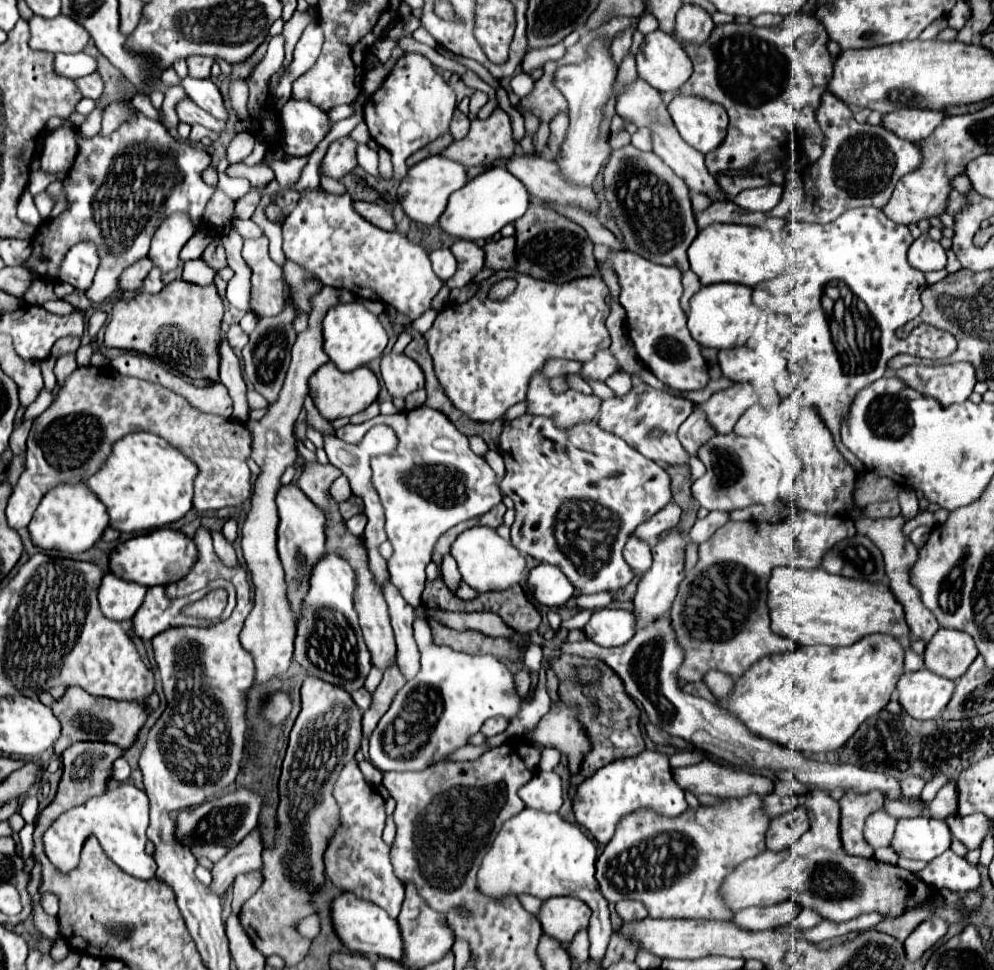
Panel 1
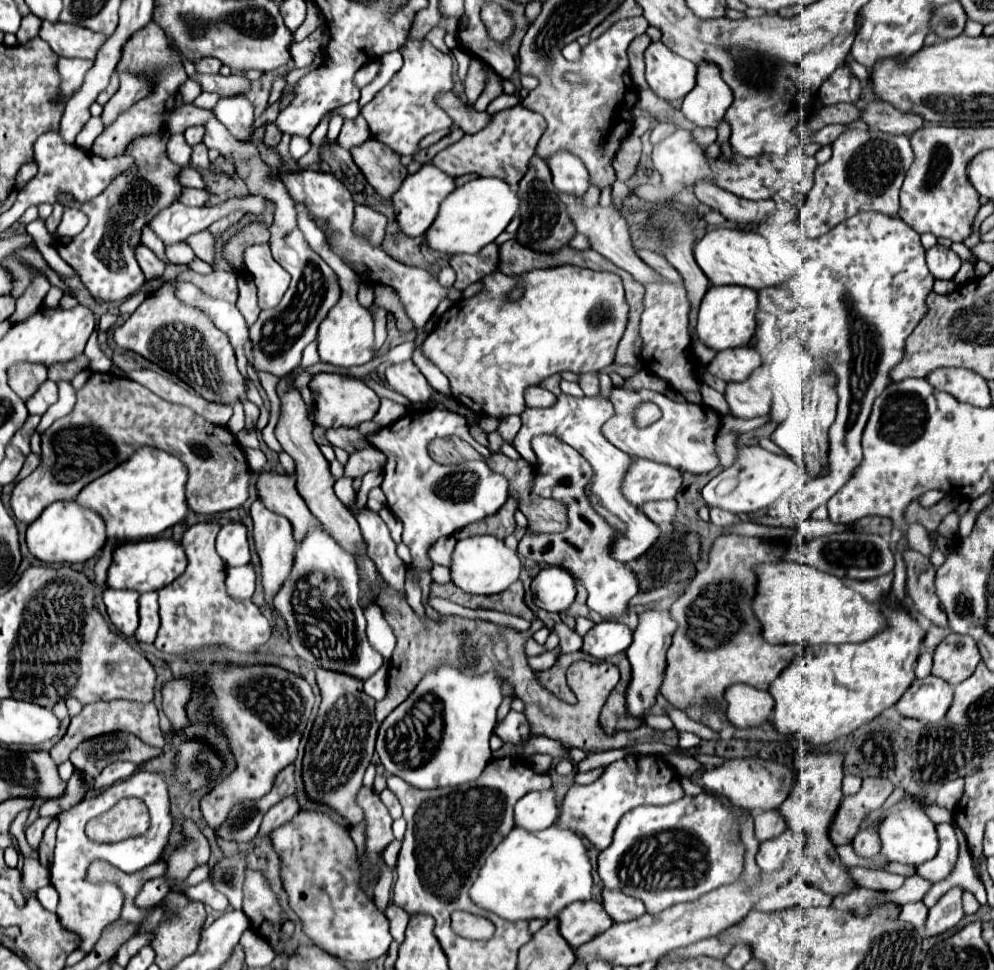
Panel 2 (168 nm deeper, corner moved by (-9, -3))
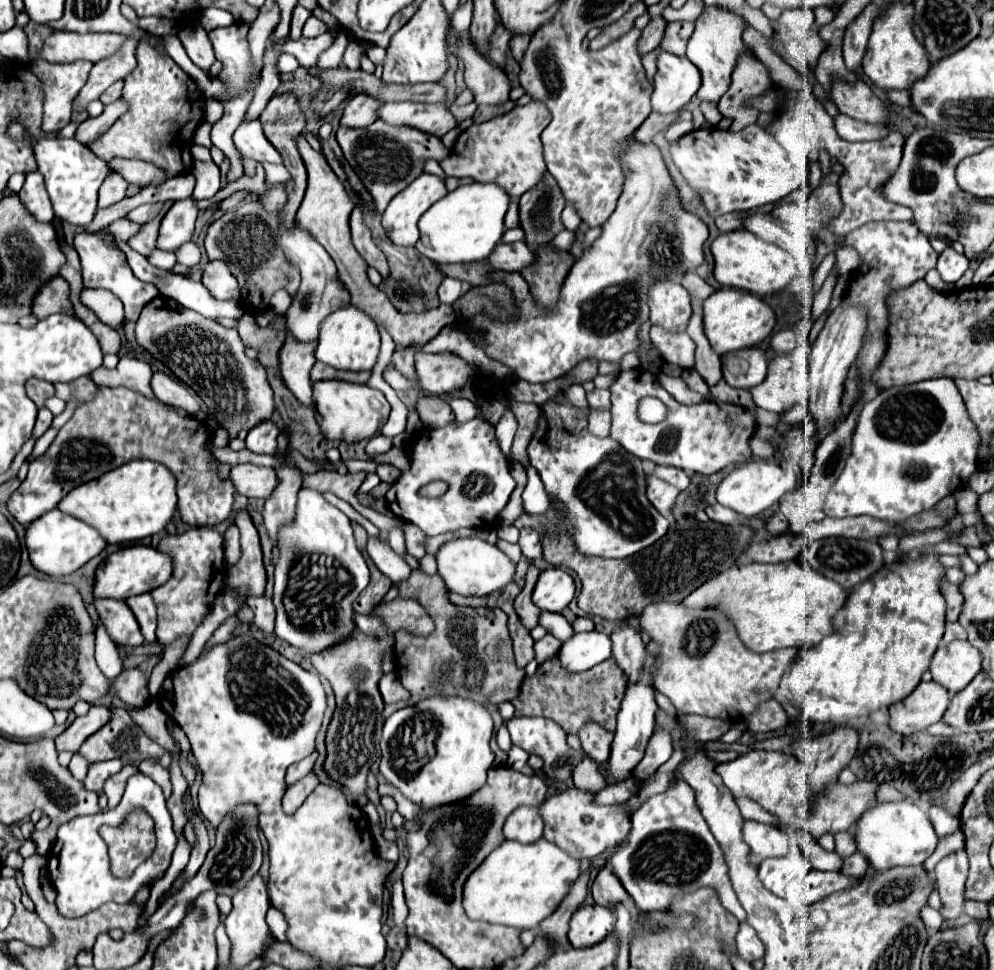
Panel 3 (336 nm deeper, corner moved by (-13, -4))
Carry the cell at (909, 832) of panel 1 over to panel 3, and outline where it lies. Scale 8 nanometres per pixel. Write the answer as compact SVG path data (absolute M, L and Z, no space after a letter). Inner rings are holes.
M909 800L901 802L883 802L869 808L855 824L855 846L857 852L865 856L869 868L889 870L895 866L919 866L923 864L937 846L937 834L931 826L927 814Z

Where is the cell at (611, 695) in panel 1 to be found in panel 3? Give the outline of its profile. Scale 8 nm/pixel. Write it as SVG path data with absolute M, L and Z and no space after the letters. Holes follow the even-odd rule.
M551 658L541 664L533 676L523 680L519 696L513 698L511 704L515 706L515 716L545 716L561 724L561 714L585 714L585 722L597 722L605 730L613 732L615 718L625 696L625 688L625 676L619 666L615 666L613 658L601 662L599 666L587 672L577 674L563 670L559 660Z

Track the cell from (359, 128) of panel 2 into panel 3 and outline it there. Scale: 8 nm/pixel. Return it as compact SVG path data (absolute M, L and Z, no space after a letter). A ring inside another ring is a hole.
M365 94L351 96L345 102L341 124L351 126L351 128L363 128L377 120L377 110L379 110L379 102L375 98L365 96Z

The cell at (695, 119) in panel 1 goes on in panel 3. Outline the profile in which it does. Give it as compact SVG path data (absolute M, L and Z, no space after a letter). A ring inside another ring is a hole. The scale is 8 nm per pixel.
M705 6L697 24L695 24L695 32L689 38L687 44L687 58L699 68L701 72L701 88L697 92L697 96L701 100L709 100L709 102L719 102L719 98L727 92L729 82L731 82L731 72L735 68L737 58L751 50L745 42L743 42L743 32L747 28L745 18L731 10L725 10L721 6Z

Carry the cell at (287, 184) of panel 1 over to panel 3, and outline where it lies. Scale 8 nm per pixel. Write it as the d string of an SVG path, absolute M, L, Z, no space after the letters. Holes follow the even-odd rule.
M347 306L343 310L333 312L321 324L319 346L317 346L315 358L337 370L351 370L351 372L373 370L379 356L379 346L381 346L381 336L379 336L377 324L355 306Z

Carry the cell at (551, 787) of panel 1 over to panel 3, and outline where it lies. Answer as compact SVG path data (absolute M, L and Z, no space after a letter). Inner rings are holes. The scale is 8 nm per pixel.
M523 806L515 810L503 824L505 840L531 844L543 834L543 820L539 818L537 806Z

